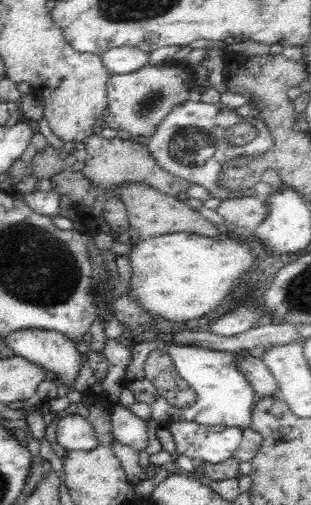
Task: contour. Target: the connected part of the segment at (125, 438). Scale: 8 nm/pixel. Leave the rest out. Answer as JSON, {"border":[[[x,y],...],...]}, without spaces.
{"border":[[[113,404],[110,408],[113,437],[119,443],[143,451],[148,444],[148,424],[132,413],[130,407]]]}

